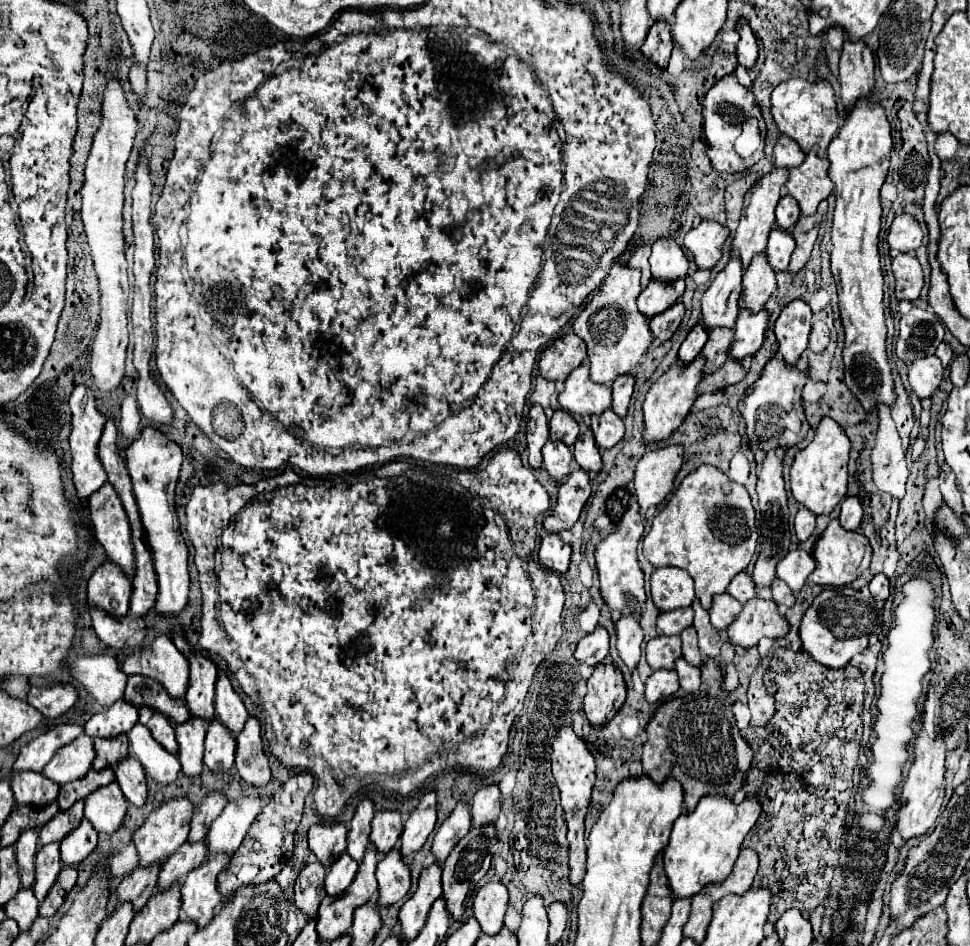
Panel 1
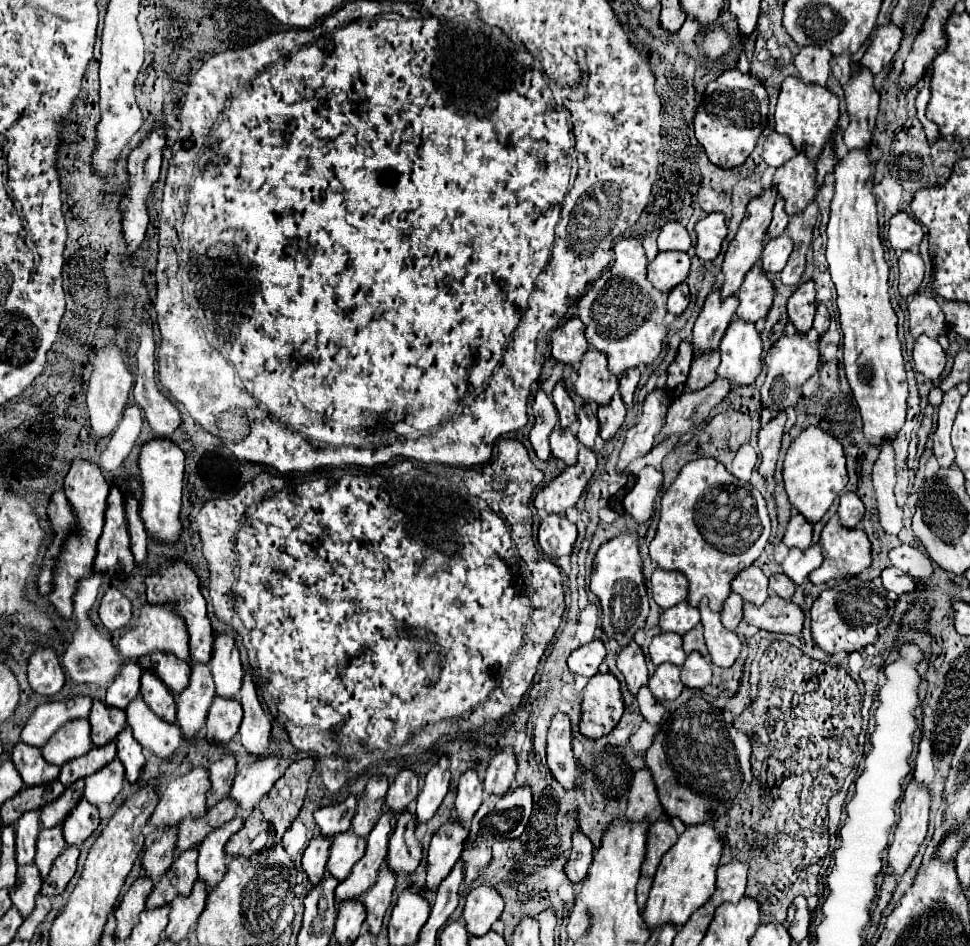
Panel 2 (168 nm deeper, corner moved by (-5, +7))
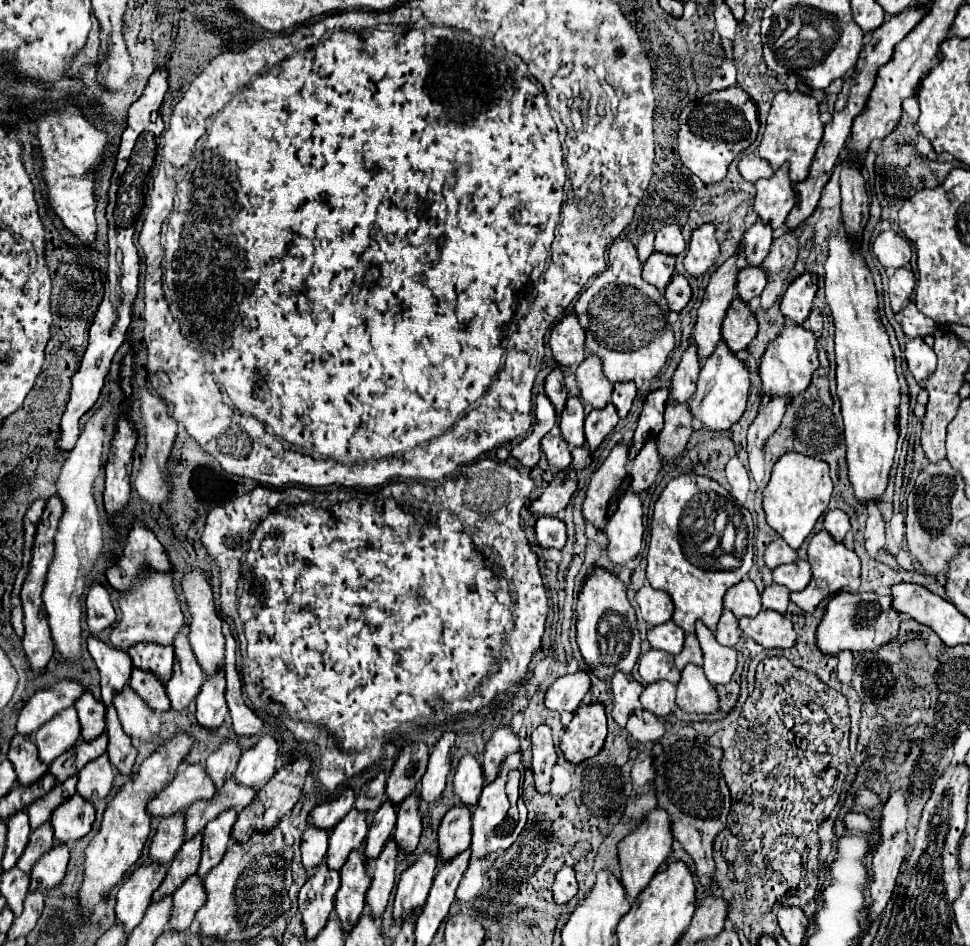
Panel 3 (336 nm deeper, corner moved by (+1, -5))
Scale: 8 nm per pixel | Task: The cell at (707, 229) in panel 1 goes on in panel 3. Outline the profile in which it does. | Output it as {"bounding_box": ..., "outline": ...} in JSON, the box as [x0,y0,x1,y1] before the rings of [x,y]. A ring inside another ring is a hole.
{"bounding_box":[685,224,719,276],"outline":[[[703,224],[693,230],[689,250],[685,254],[685,270],[691,276],[701,276],[705,274],[715,260],[719,258],[719,242],[715,238],[715,226],[713,224]]]}

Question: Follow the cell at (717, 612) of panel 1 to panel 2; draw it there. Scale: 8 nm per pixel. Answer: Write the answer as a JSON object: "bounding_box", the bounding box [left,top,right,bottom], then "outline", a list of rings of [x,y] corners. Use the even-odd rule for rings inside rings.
{"bounding_box":[721,592,743,630],"outline":[[[735,592],[729,594],[729,598],[725,600],[723,604],[723,610],[721,610],[721,622],[727,630],[735,630],[737,624],[741,622],[743,618],[743,598]]]}

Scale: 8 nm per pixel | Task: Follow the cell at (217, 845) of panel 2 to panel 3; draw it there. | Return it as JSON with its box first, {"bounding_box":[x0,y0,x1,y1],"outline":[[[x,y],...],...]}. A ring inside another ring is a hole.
{"bounding_box":[197,810,237,878],"outline":[[[235,810],[223,812],[223,816],[217,816],[215,820],[211,820],[207,828],[203,830],[203,856],[201,856],[201,864],[197,870],[201,878],[205,878],[207,872],[223,860],[235,820],[237,820]]]}

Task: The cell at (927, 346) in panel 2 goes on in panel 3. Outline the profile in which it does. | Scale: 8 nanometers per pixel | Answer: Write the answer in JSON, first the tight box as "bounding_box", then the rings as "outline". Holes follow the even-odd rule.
{"bounding_box":[905,338,937,382],"outline":[[[915,338],[907,342],[905,358],[907,358],[909,372],[917,382],[925,382],[935,372],[935,364],[937,364],[935,352],[923,342],[923,338]]]}

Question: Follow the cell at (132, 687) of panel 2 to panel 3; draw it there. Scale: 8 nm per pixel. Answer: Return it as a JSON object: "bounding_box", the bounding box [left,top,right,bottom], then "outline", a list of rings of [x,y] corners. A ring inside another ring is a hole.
{"bounding_box":[87,636,131,706],"outline":[[[93,636],[87,640],[87,648],[101,672],[101,702],[111,706],[115,694],[119,694],[131,680],[131,658],[127,652],[119,652]]]}

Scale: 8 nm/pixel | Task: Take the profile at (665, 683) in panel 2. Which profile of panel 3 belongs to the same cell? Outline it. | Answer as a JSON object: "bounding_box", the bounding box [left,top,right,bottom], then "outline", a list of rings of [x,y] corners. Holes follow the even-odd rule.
{"bounding_box":[641,680,675,718],"outline":[[[665,680],[649,684],[641,694],[641,706],[659,718],[671,714],[675,708],[675,684]]]}

